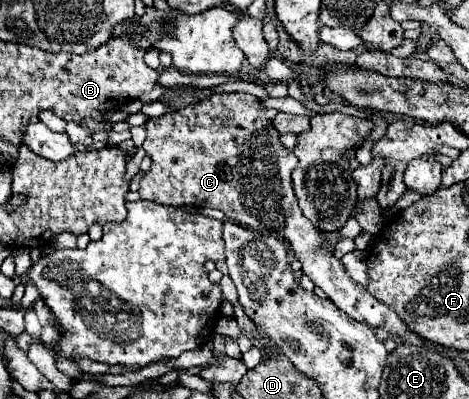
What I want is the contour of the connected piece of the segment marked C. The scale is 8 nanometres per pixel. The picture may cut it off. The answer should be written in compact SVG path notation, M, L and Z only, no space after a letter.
M222 93L222 95L210 95L204 97L202 101L196 101L184 109L172 111L164 117L150 119L146 123L146 141L142 149L146 155L152 159L152 169L140 179L140 197L146 201L154 201L160 205L174 205L174 207L184 207L192 205L196 209L200 207L210 207L222 211L228 219L258 231L258 233L272 233L272 235L282 235L288 239L292 245L298 261L302 263L304 275L308 275L316 287L320 287L340 311L344 311L350 319L372 325L372 327L382 327L388 335L398 335L404 339L404 343L420 347L420 349L432 349L428 341L424 341L420 335L410 331L406 323L396 315L394 309L382 305L374 297L368 295L368 291L354 283L346 271L340 259L334 259L332 251L328 251L324 235L314 227L300 211L294 189L292 189L292 179L290 173L298 165L298 159L280 143L280 135L272 127L276 111L262 107L260 99L256 99L250 93Z

